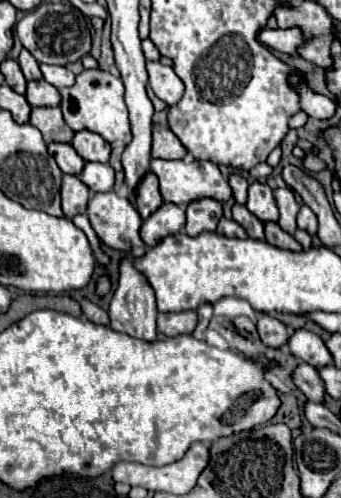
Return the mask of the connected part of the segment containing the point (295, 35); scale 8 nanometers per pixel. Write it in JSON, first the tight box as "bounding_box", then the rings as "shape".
{"bounding_box":[259,26,307,56],"shape":[[[291,26],[291,28],[263,28],[259,32],[259,40],[277,52],[283,52],[287,56],[299,56],[297,48],[307,44],[307,38],[303,36],[303,30],[299,26]]]}

